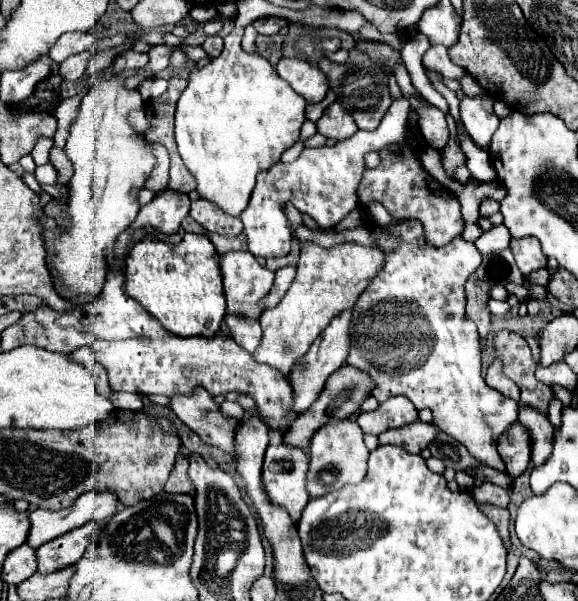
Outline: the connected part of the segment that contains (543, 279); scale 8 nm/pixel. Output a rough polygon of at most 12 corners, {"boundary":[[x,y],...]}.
{"boundary":[[541,268],[524,277],[537,285],[547,286],[550,273]]}

